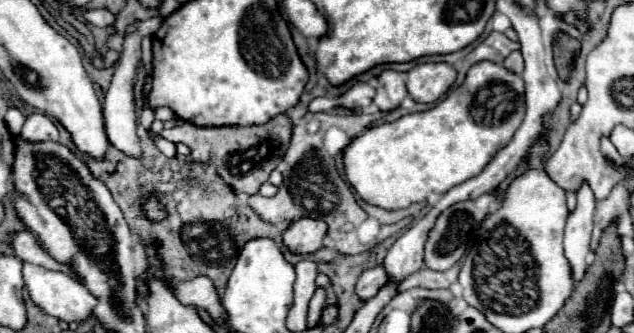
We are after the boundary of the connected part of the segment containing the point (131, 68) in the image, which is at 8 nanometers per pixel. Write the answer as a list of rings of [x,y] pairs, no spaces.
[[[149,18],[143,22],[133,22],[127,26],[125,32],[125,42],[123,42],[123,52],[121,58],[117,62],[117,70],[113,74],[111,86],[105,94],[105,104],[103,104],[103,114],[105,114],[105,128],[107,128],[107,136],[109,142],[119,148],[121,152],[125,152],[127,156],[139,156],[141,148],[139,148],[139,138],[135,134],[135,96],[133,96],[133,86],[135,86],[135,78],[137,78],[137,70],[141,64],[141,40],[143,36],[153,36],[159,26],[161,26],[163,18]]]

